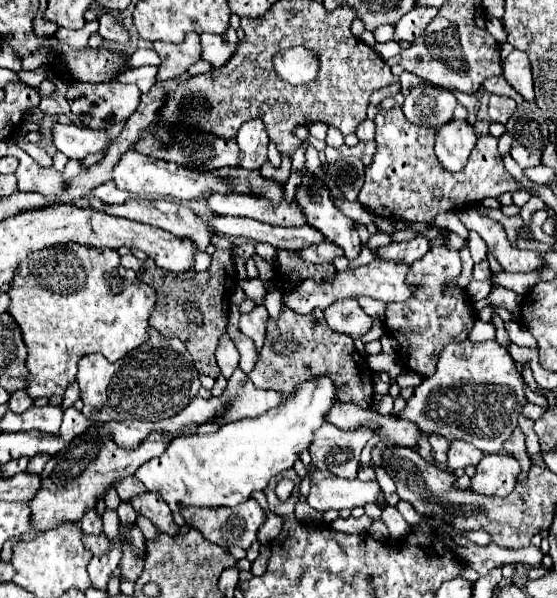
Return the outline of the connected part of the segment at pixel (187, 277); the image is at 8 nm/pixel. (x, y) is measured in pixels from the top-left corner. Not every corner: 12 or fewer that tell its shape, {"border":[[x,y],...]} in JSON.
{"border":[[132,253],[122,265],[156,291],[150,325],[178,337],[202,375],[236,289],[234,259],[174,275]]}

